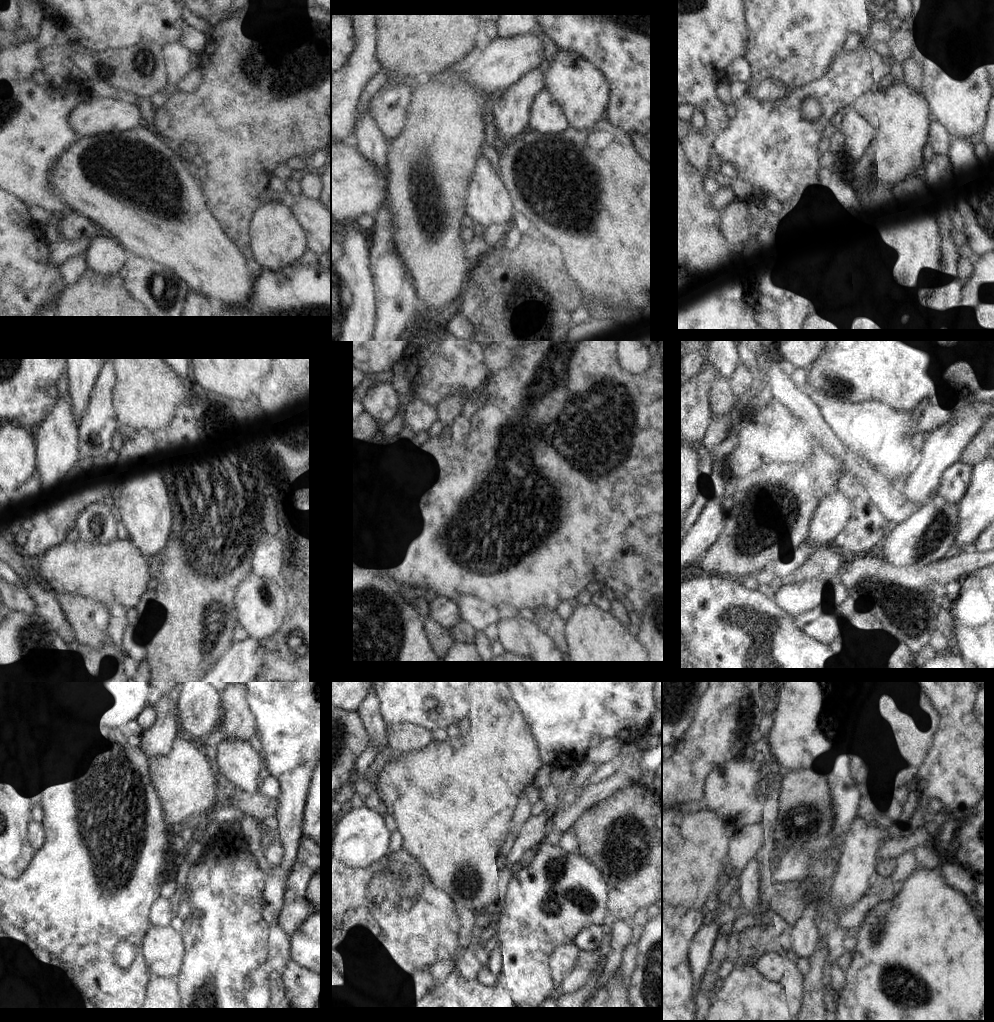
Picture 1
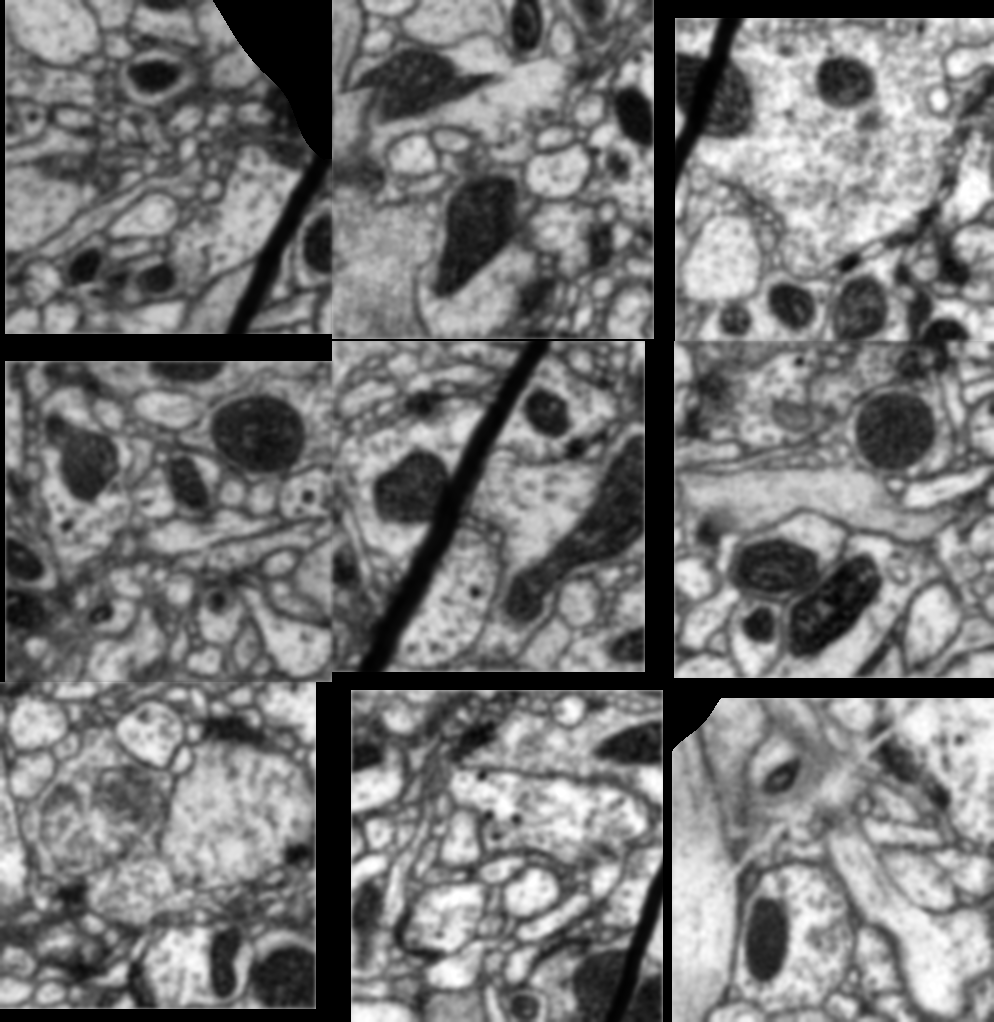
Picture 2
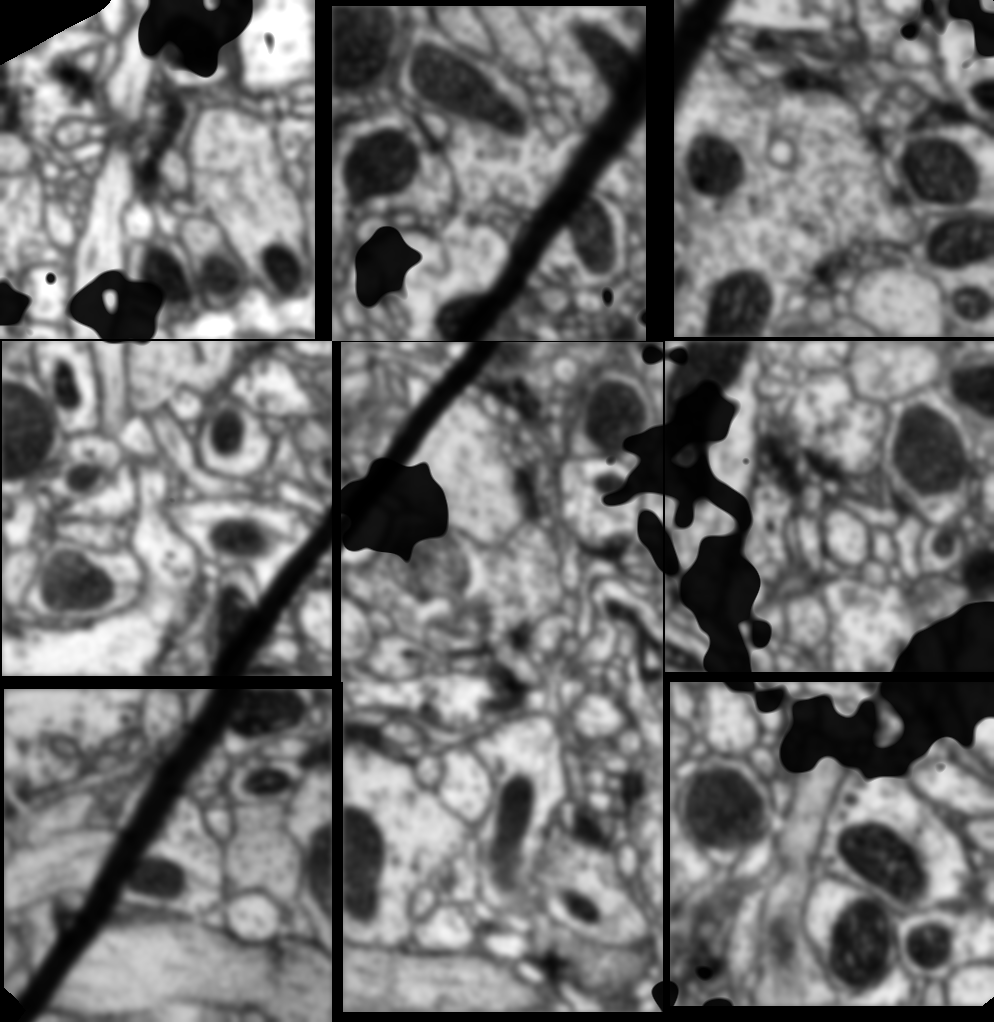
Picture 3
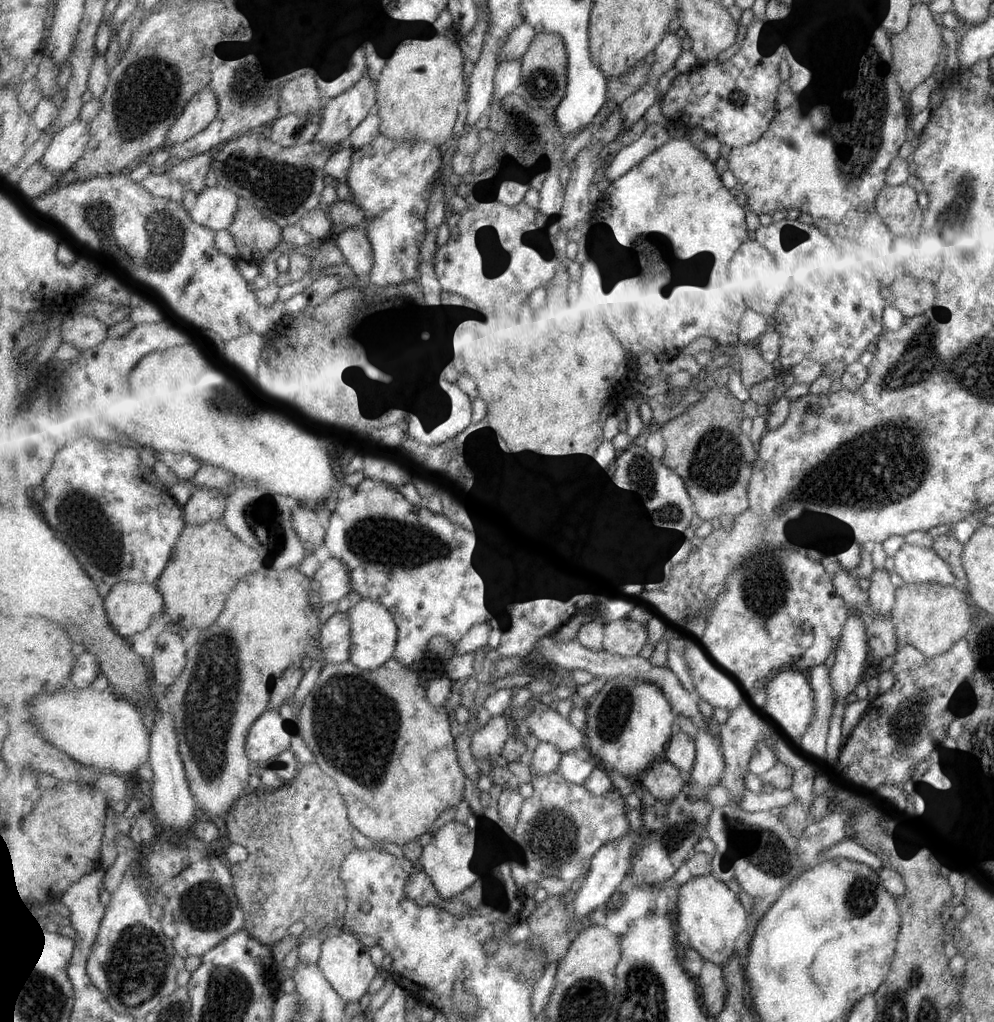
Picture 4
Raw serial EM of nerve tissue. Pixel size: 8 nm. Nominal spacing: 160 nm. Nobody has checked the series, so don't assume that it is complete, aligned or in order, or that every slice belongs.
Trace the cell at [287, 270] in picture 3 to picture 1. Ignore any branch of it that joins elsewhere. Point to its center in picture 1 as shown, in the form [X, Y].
[898, 726]

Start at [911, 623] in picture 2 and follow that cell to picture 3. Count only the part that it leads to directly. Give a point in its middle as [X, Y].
[950, 785]

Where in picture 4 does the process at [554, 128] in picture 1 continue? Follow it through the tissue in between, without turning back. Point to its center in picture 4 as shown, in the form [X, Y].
[336, 640]

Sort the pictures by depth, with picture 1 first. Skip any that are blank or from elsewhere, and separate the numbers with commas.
1, 4, 2, 3

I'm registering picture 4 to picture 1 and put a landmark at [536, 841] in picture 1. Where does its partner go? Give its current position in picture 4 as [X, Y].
[622, 448]

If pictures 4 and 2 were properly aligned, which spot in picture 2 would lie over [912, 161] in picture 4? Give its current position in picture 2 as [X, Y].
[625, 586]

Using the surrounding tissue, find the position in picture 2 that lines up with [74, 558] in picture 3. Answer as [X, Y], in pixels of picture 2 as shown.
[111, 459]

